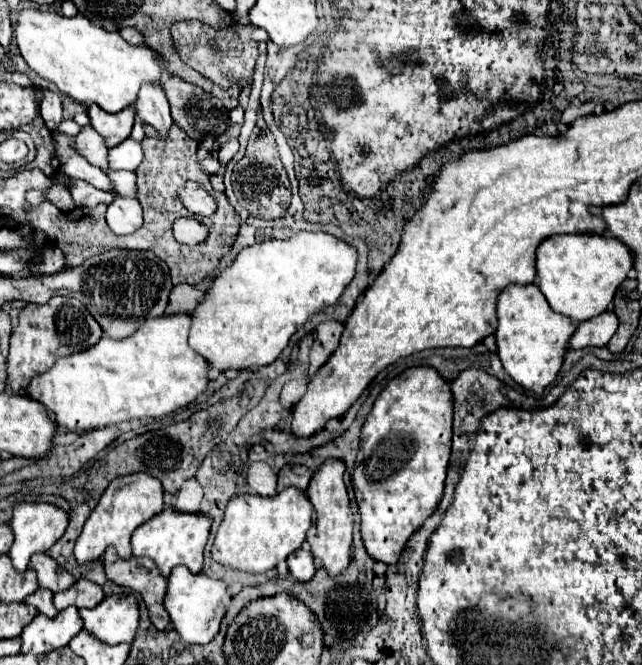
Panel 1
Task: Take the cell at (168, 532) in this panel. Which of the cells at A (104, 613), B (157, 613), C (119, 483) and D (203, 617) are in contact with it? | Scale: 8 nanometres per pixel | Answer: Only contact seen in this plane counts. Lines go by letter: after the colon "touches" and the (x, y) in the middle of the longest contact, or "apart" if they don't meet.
A: apart
B: touches (155, 563)
C: touches (141, 525)
D: touches (185, 566)

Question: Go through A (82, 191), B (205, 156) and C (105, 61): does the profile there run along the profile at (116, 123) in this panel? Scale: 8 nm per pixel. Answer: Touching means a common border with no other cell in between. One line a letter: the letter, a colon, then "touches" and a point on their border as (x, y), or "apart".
A: apart
B: apart
C: touches (107, 110)

